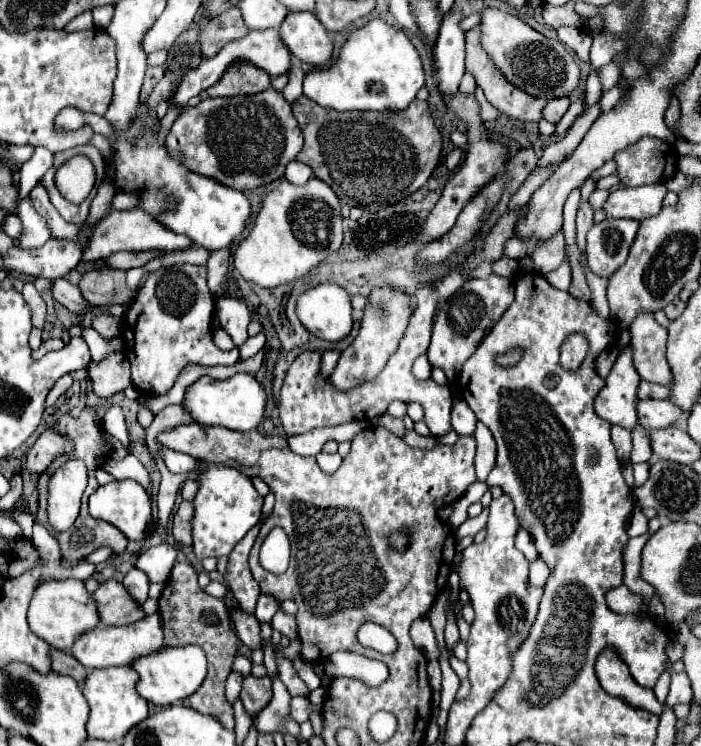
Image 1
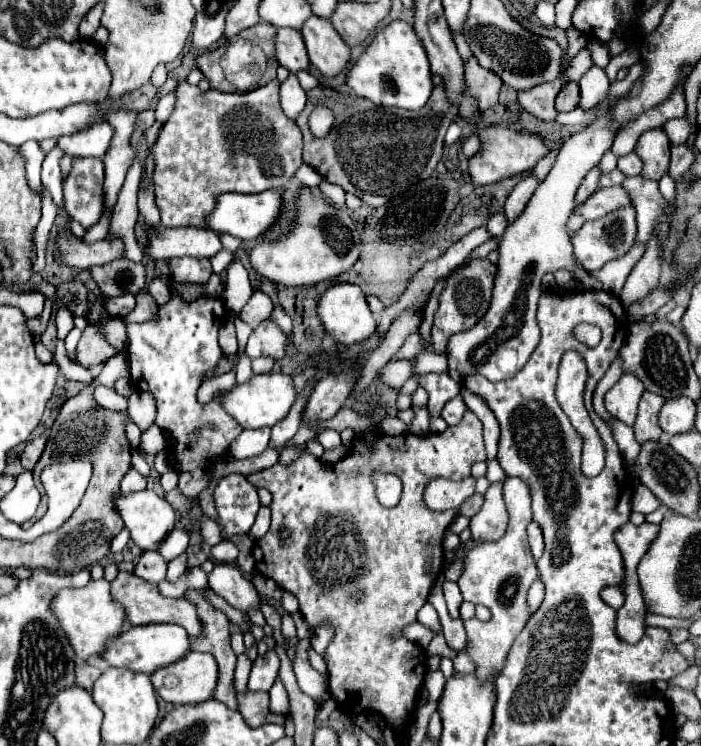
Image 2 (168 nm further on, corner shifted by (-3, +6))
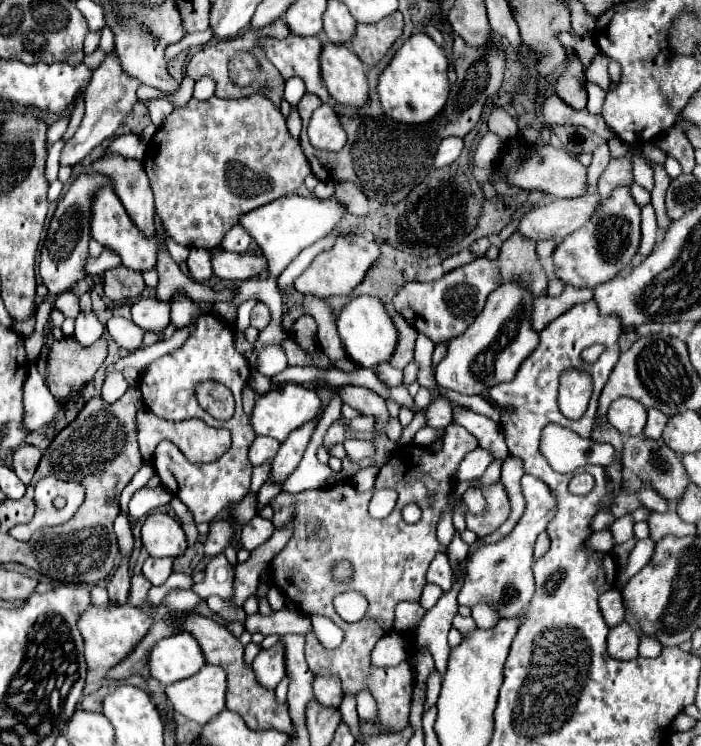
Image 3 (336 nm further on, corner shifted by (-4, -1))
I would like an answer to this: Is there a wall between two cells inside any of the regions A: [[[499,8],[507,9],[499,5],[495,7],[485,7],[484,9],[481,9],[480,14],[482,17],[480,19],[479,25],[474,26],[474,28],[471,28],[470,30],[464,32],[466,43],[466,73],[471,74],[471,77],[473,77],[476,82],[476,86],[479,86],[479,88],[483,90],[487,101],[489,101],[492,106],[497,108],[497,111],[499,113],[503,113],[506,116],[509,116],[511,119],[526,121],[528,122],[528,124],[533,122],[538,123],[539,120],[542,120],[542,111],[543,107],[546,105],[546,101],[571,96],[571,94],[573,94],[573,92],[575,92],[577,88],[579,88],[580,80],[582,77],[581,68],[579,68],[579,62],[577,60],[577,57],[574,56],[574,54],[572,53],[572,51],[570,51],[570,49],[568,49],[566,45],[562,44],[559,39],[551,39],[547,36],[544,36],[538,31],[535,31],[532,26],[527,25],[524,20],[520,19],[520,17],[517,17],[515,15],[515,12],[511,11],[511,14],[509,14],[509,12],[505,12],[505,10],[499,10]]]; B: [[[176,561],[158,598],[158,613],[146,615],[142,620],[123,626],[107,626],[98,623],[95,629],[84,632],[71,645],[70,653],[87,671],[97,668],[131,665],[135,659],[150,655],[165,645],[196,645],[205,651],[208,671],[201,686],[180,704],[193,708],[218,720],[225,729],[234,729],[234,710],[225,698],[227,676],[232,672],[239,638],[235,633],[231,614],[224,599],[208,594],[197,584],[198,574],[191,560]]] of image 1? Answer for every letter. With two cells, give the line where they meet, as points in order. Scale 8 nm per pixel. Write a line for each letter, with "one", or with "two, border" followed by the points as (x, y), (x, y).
A: two, border (479, 24), (481, 45), (491, 59), (491, 62), (515, 86), (545, 101)
B: two, border (158, 613), (161, 620), (163, 641), (166, 644)

